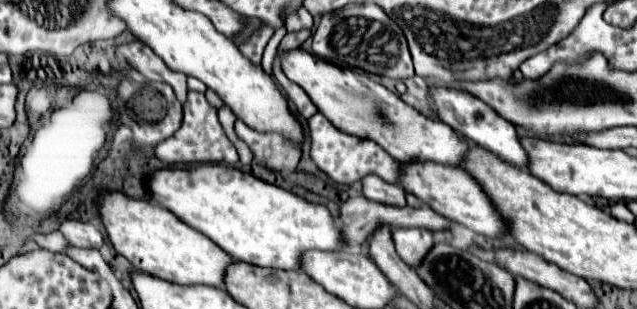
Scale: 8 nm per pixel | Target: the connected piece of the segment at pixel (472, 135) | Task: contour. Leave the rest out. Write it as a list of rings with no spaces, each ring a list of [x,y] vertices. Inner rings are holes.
[[[437,88],[433,98],[435,98],[435,106],[439,110],[439,116],[445,124],[449,124],[453,130],[463,134],[465,138],[469,138],[477,146],[493,152],[503,162],[507,162],[515,168],[521,168],[521,170],[529,170],[529,156],[527,156],[525,148],[521,146],[521,138],[519,138],[519,134],[511,122],[507,122],[505,118],[499,118],[499,114],[495,114],[495,110],[491,110],[487,104],[479,102],[471,94],[465,94],[459,90]]]

